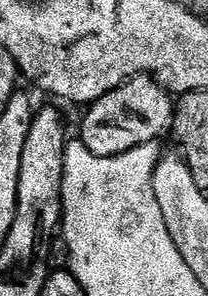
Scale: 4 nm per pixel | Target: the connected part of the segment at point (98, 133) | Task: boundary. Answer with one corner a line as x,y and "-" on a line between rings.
130,77
121,87
109,91
101,99
97,99
86,110
83,117
83,134
81,140
84,147
93,151
98,157
116,157
138,145
150,141
159,141
162,133
172,128
173,125
173,97
166,89
162,89
151,77

